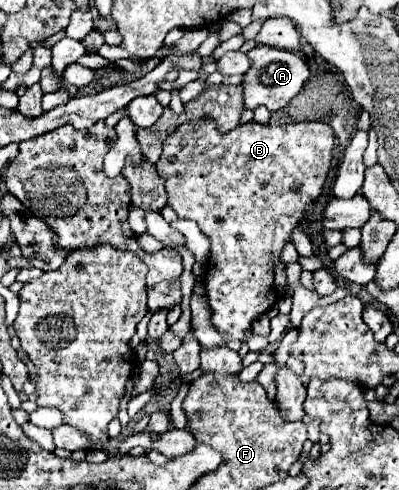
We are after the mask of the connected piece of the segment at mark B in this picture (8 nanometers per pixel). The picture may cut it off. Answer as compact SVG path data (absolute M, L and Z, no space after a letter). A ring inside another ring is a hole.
M199 120L199 124L183 124L179 126L179 130L167 138L167 144L163 148L163 156L159 160L157 172L159 176L165 180L165 190L169 196L169 206L175 210L175 214L179 218L189 218L195 220L197 226L201 228L201 232L211 240L211 258L207 262L207 272L203 278L203 284L207 288L207 304L211 308L211 324L217 332L221 334L229 334L231 340L243 340L245 332L251 330L251 322L265 314L267 308L271 308L285 292L287 288L287 276L285 276L285 264L281 262L279 254L283 250L283 246L289 242L291 230L293 226L297 226L301 222L301 218L305 216L307 204L311 204L313 200L319 198L329 166L331 166L331 158L333 158L333 144L335 144L335 136L333 136L333 128L329 124L323 122L293 122L293 124L285 124L285 126L263 126L257 122L249 122L249 124L241 124L237 128L233 128L231 132L227 132L225 136L217 134L215 124L211 124L211 120Z

